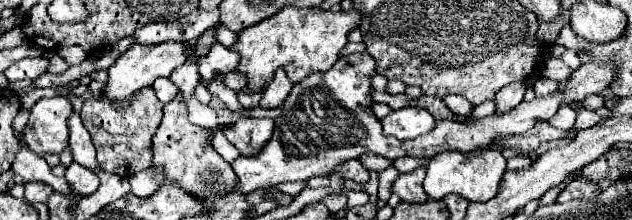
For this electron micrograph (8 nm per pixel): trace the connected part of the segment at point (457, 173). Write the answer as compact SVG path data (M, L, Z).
M484 147L484 149L474 149L466 155L460 155L458 151L446 151L438 153L430 159L426 167L426 179L424 179L424 191L432 199L442 199L444 195L458 193L466 197L468 201L488 201L496 197L500 191L500 183L506 171L506 159L502 153L494 147Z

